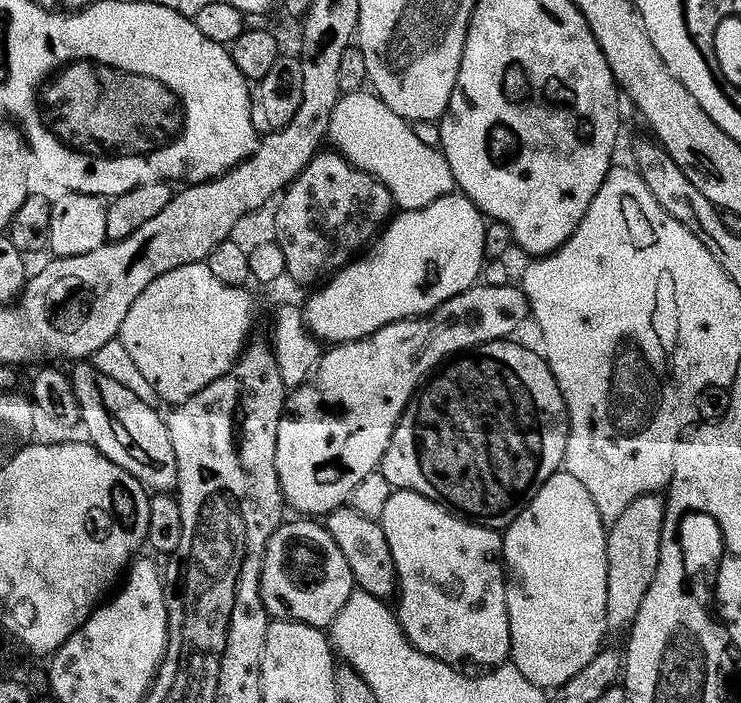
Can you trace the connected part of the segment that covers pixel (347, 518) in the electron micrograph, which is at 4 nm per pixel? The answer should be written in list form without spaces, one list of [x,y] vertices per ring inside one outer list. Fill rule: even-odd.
[[[341,506],[328,513],[326,527],[338,550],[342,550],[342,558],[346,558],[346,566],[350,566],[355,587],[359,591],[369,592],[381,598],[388,598],[391,592],[393,595],[397,591],[394,558],[390,554],[386,534],[375,519],[356,512],[350,506]]]

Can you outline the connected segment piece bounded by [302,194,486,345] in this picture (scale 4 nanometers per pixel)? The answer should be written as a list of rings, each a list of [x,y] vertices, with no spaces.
[[[449,194],[430,202],[430,206],[397,211],[383,225],[384,233],[373,242],[372,249],[365,256],[357,255],[340,271],[333,272],[320,286],[324,288],[317,287],[317,292],[302,304],[302,315],[309,332],[317,341],[328,340],[329,345],[344,344],[374,334],[374,330],[390,322],[423,317],[454,298],[454,294],[462,294],[482,276],[486,263],[485,223],[476,203],[463,194]]]

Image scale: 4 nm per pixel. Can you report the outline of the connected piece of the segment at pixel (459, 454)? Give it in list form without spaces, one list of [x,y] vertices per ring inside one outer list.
[[[511,339],[491,340],[488,344],[478,344],[441,363],[416,389],[415,396],[405,406],[400,415],[400,421],[396,423],[394,434],[384,451],[384,457],[380,459],[378,471],[391,484],[393,489],[405,488],[411,492],[422,494],[430,498],[436,504],[450,512],[455,512],[458,518],[469,520],[471,524],[480,524],[483,528],[495,528],[503,530],[512,523],[513,518],[538,494],[538,490],[554,475],[564,463],[564,451],[568,441],[568,410],[564,406],[564,399],[558,390],[558,382],[550,370],[547,360],[539,351],[531,352],[520,344],[511,344]]]

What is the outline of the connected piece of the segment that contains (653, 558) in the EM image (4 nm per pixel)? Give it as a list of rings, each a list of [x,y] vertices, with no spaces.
[[[649,494],[634,498],[618,518],[611,521],[606,532],[606,625],[609,629],[631,629],[634,618],[638,614],[638,606],[642,606],[642,598],[646,598],[646,590],[650,590],[650,582],[656,573],[660,557],[660,539],[664,525],[664,496]]]

